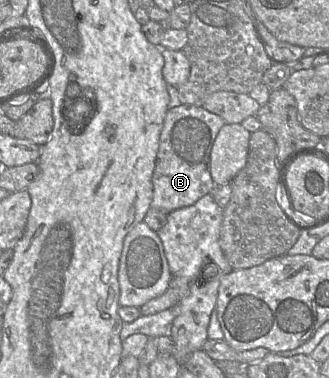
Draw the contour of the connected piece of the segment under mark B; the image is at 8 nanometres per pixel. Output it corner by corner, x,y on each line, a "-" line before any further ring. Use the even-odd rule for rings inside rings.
179,105
168,109
160,133
159,149
152,176
151,207
170,213
193,205
217,187
210,174
210,152
226,122
201,106

